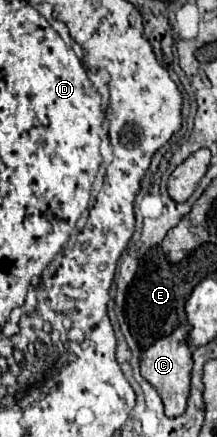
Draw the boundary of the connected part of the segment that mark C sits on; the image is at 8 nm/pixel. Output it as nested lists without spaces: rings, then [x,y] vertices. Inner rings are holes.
[[[190,324],[178,326],[170,336],[164,336],[158,342],[154,342],[142,354],[140,360],[142,376],[158,390],[166,408],[166,416],[180,416],[186,410],[186,400],[190,394],[190,374],[192,374],[192,352],[186,342],[188,332],[190,332]]]

